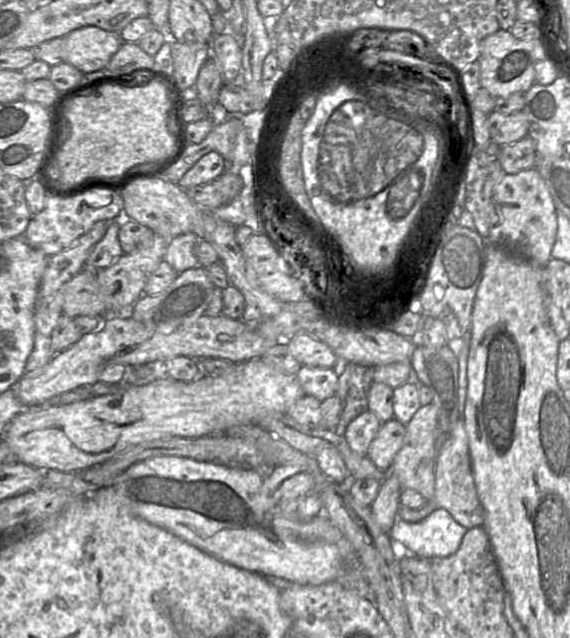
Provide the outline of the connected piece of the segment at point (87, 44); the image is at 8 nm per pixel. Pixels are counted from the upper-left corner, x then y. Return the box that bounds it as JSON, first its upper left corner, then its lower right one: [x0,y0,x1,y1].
[63,26,123,73]

